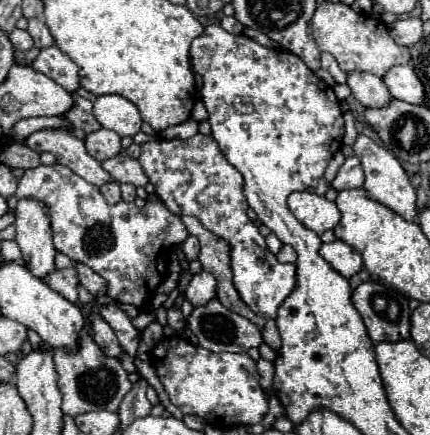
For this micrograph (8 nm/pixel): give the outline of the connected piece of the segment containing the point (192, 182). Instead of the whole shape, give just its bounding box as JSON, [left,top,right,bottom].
[139,135,295,317]

